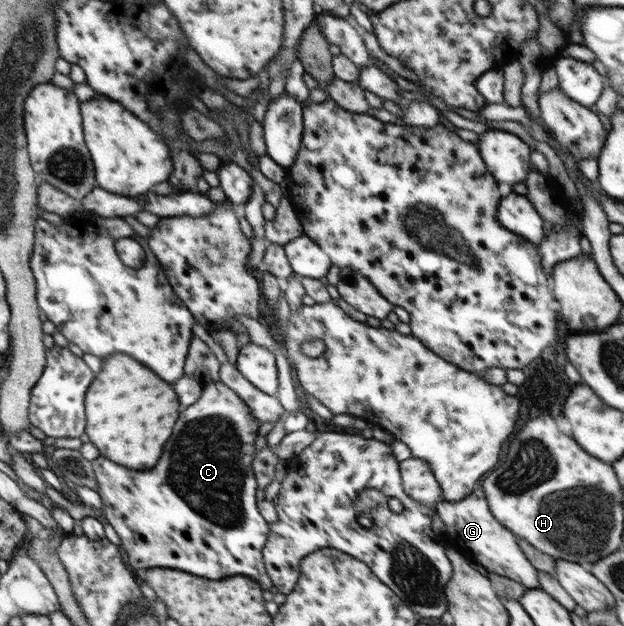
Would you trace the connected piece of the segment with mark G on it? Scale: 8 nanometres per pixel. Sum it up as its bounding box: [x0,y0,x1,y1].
[434,484,541,589]

